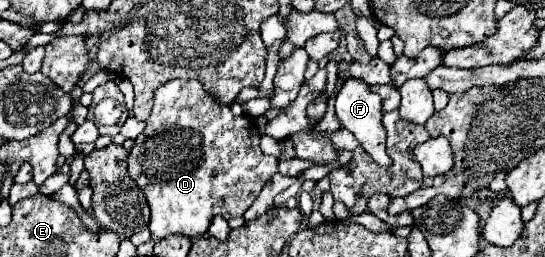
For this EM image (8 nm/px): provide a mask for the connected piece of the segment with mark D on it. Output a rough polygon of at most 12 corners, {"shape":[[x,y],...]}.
{"shape":[[198,80],[154,92],[128,154],[154,240],[242,216],[278,172]]}

